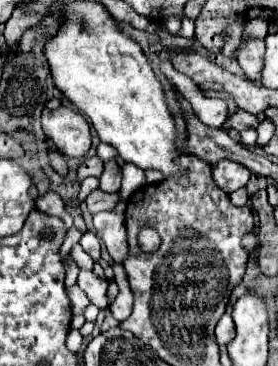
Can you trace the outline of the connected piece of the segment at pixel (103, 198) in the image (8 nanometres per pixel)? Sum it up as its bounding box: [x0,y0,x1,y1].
[86,190,120,214]

